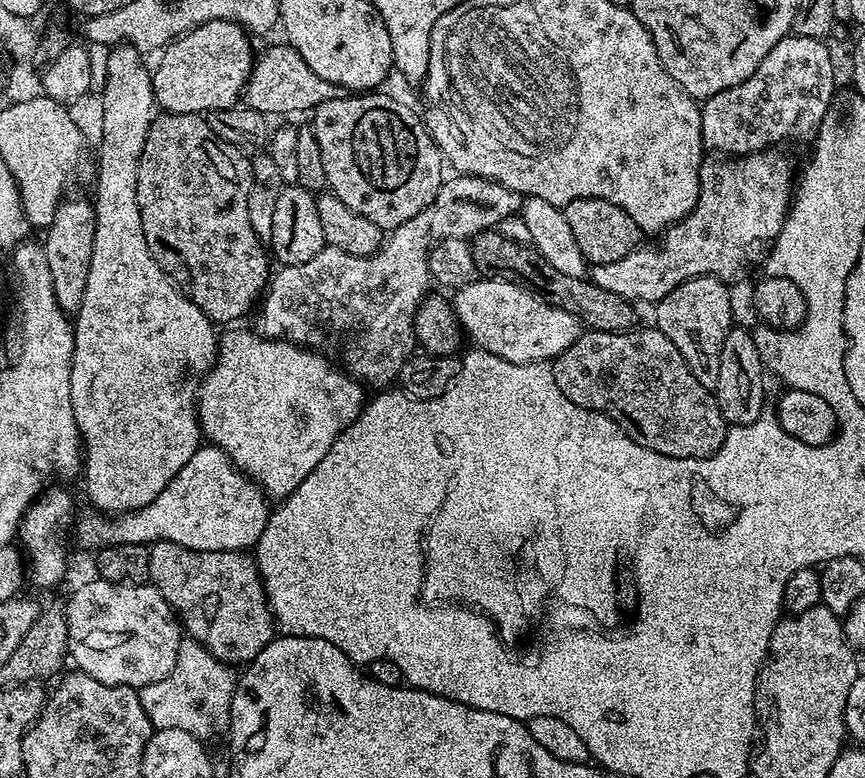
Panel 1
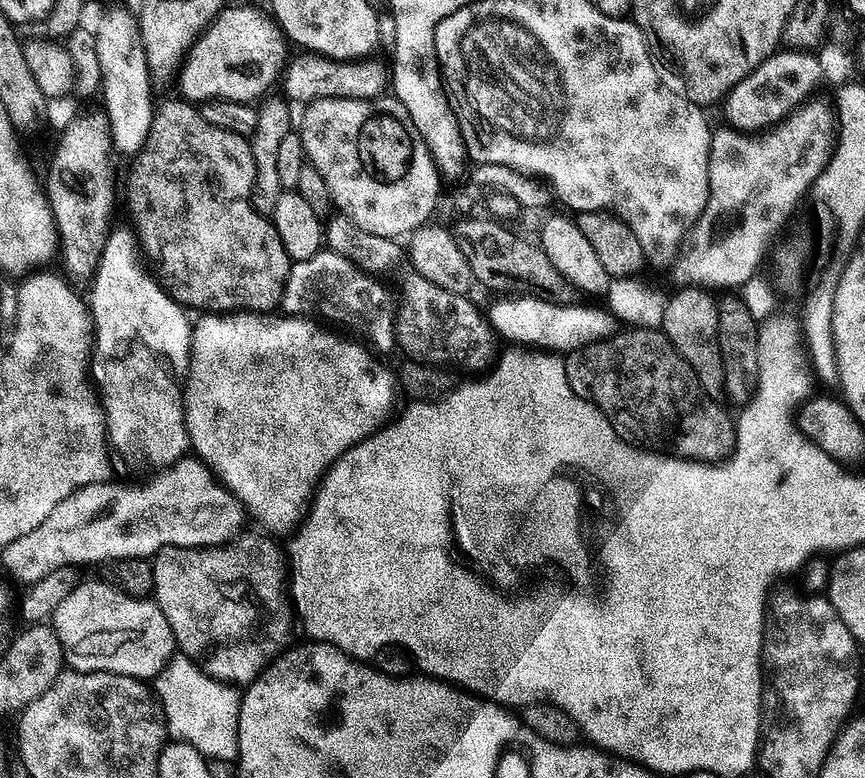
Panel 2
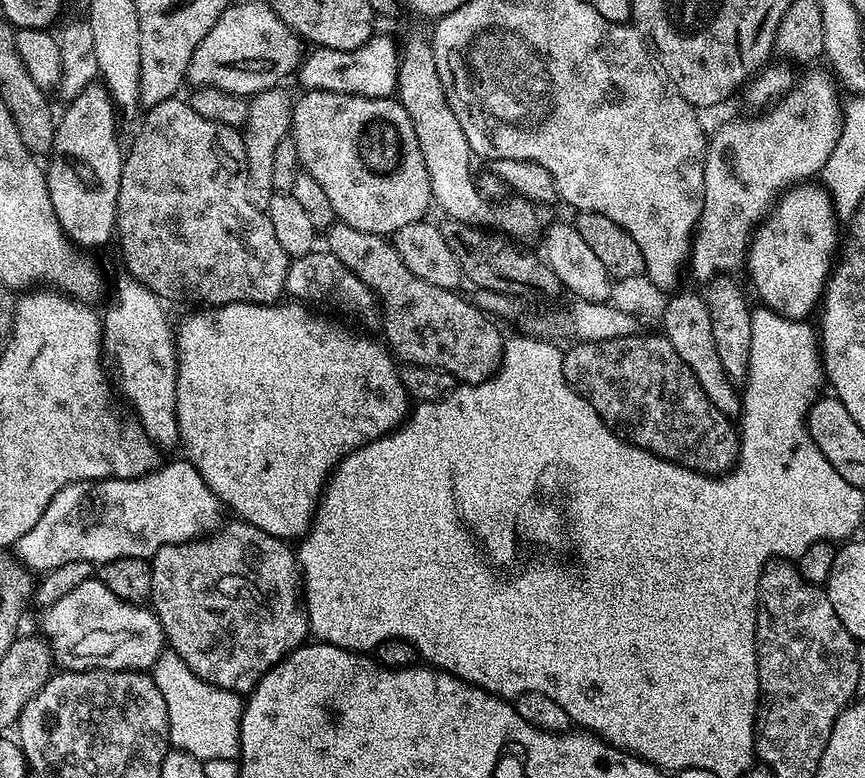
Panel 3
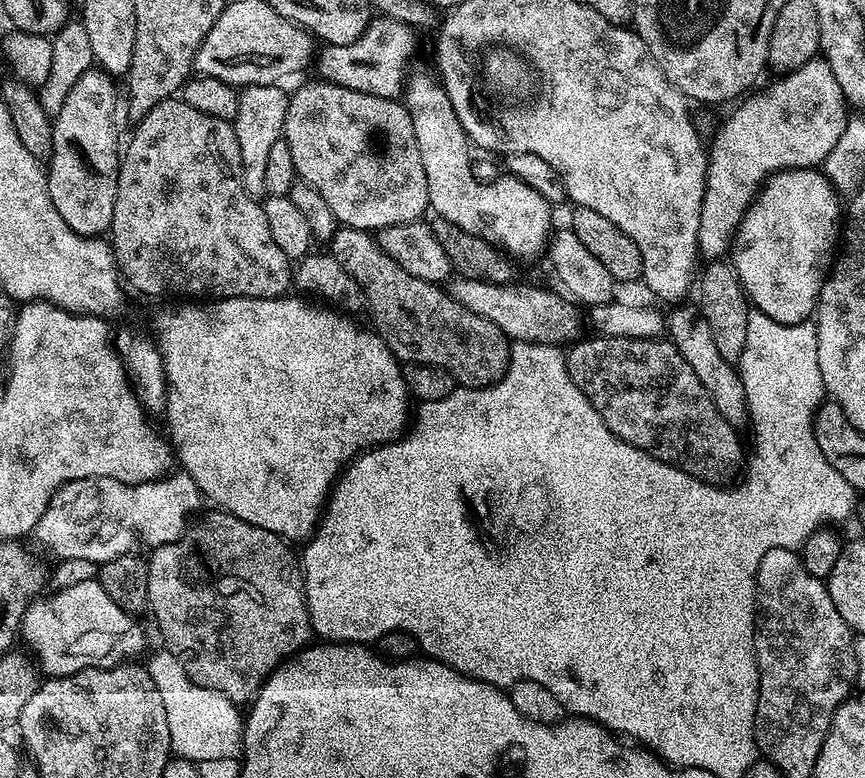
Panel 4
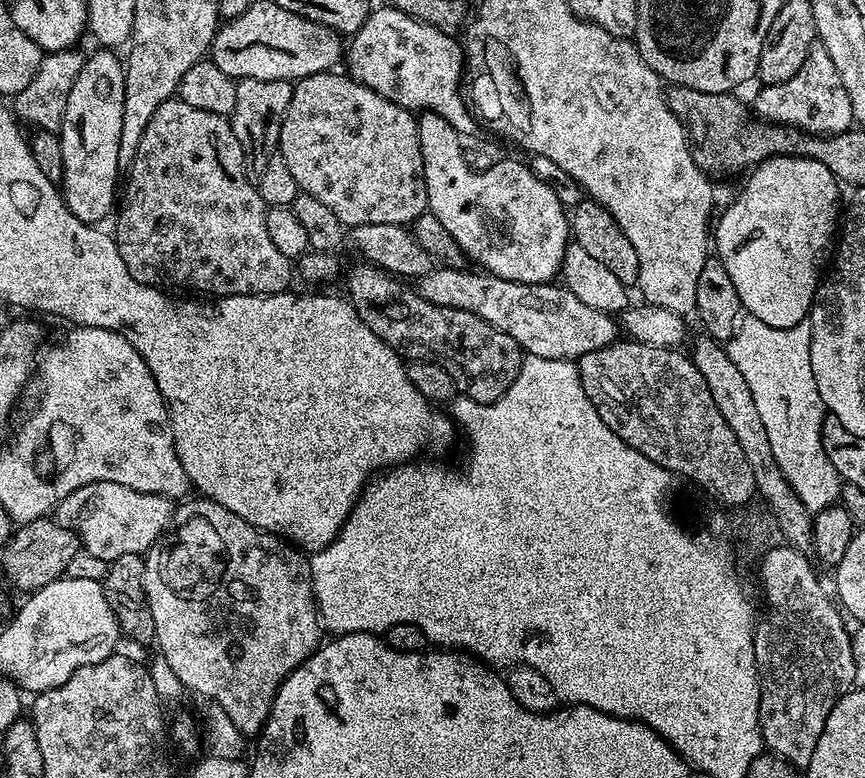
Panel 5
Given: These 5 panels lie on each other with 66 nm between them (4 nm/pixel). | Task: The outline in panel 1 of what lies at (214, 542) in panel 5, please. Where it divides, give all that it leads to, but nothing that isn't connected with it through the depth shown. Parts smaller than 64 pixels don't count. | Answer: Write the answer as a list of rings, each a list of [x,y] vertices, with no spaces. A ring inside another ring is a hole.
[[[160,540],[148,550],[152,587],[157,588],[176,613],[183,631],[201,644],[210,655],[229,666],[247,665],[277,635],[278,629],[264,592],[264,579],[256,568],[256,561],[248,552],[199,552],[178,542]]]

